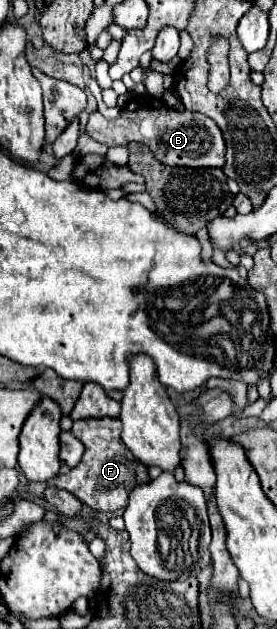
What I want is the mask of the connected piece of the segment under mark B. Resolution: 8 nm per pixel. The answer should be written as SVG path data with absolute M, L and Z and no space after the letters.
M152 95L132 97L122 109L120 117L114 121L104 119L98 111L90 115L86 133L108 147L126 145L130 141L146 143L154 157L164 165L184 165L184 167L222 167L224 165L224 137L218 125L204 117L202 113L192 111L176 111L168 107L164 101Z

